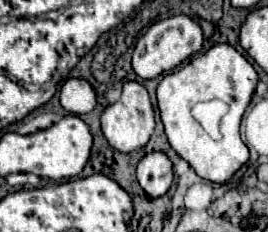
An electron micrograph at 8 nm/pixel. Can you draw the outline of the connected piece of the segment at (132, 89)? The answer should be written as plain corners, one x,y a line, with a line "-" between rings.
126,82
120,100
104,110
100,118
100,128
108,144
118,152
134,152
138,148
144,148
154,132
154,110
146,88
138,82

